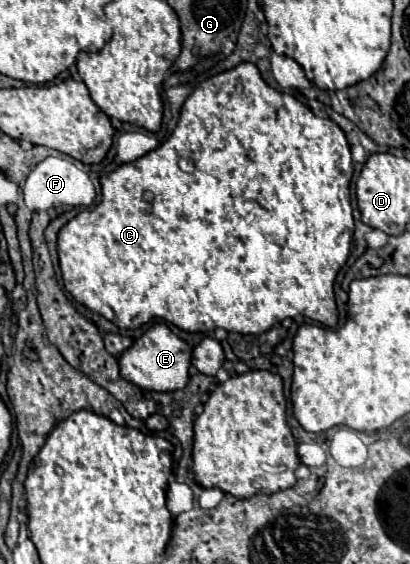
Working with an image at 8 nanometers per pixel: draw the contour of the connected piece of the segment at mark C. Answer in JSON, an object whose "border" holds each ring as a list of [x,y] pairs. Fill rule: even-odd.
{"border":[[[240,63],[238,67],[214,75],[208,81],[200,83],[194,89],[194,93],[184,101],[180,109],[178,125],[172,131],[170,139],[162,143],[158,149],[142,155],[132,163],[120,165],[116,171],[102,177],[100,179],[102,201],[92,211],[78,213],[60,229],[58,257],[60,257],[64,287],[72,293],[72,297],[78,303],[100,313],[102,317],[106,317],[108,321],[112,321],[122,329],[138,329],[140,325],[152,319],[162,319],[190,333],[204,333],[220,327],[242,335],[258,335],[268,331],[276,323],[296,315],[310,317],[312,321],[318,321],[326,327],[336,327],[338,309],[334,301],[334,279],[340,267],[348,259],[352,235],[354,235],[350,181],[352,181],[352,157],[350,157],[350,143],[346,139],[346,133],[332,119],[322,119],[312,115],[312,111],[292,95],[268,87],[254,63]],[[182,157],[194,161],[192,173],[184,173],[178,167],[178,161]],[[144,205],[150,205],[150,213],[144,211]]]}

